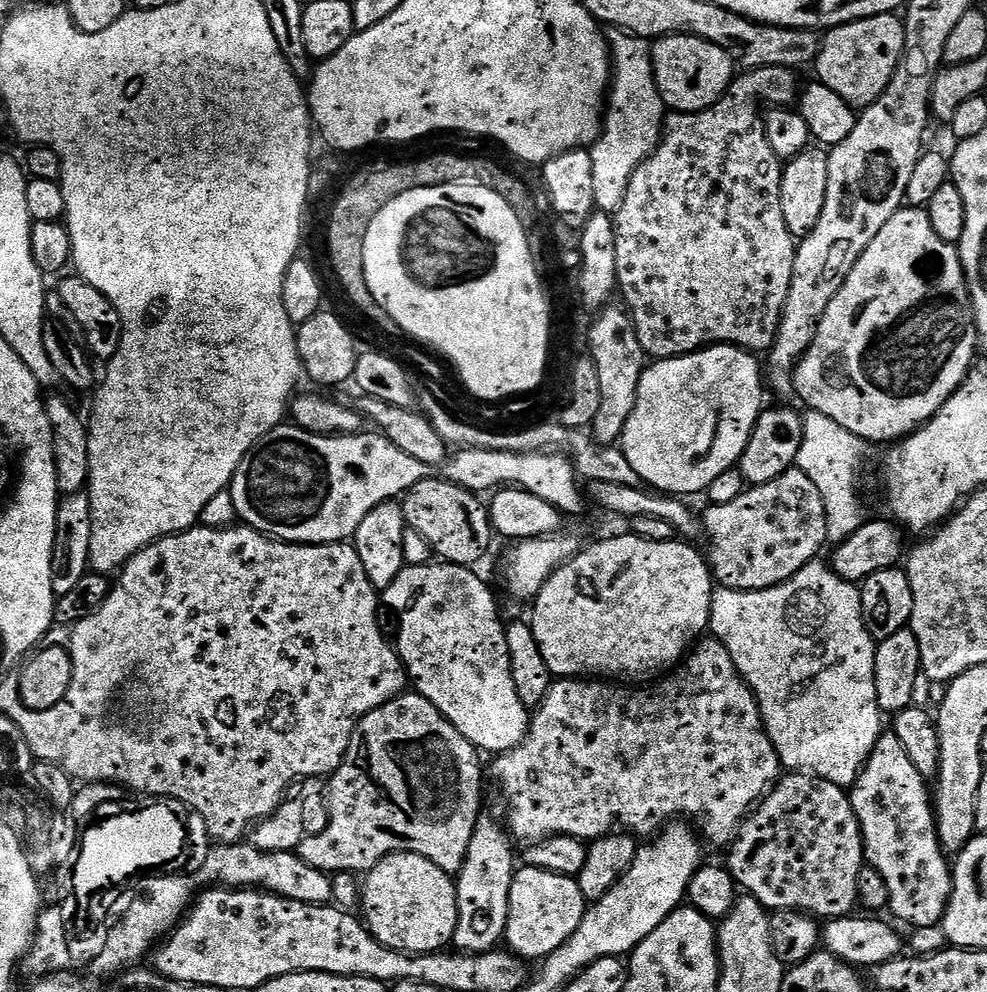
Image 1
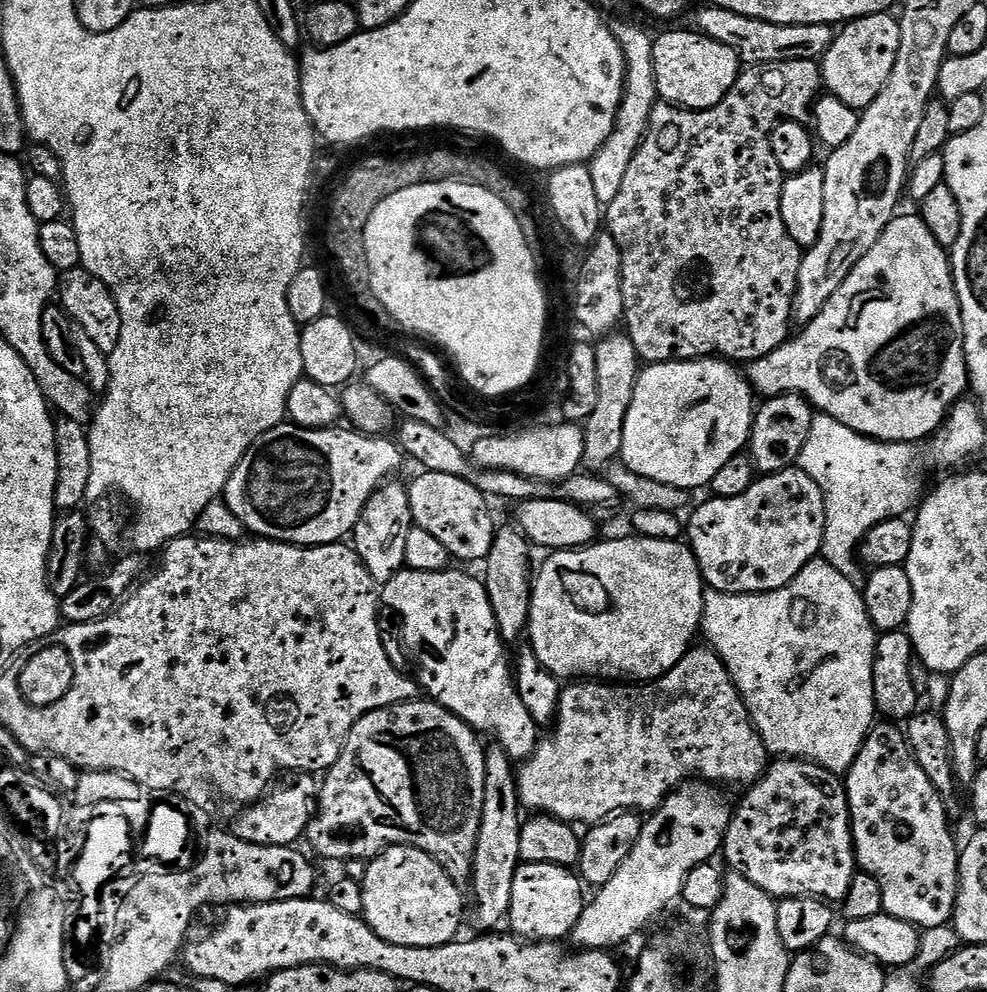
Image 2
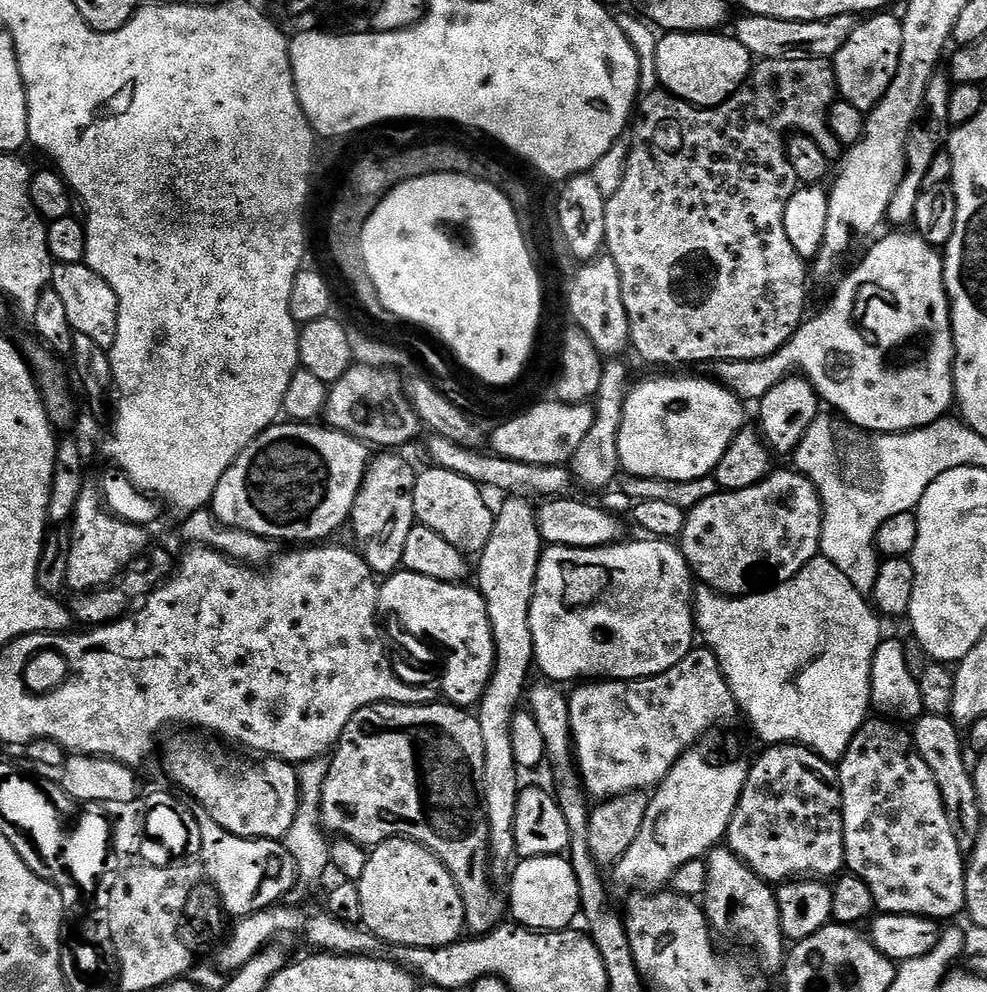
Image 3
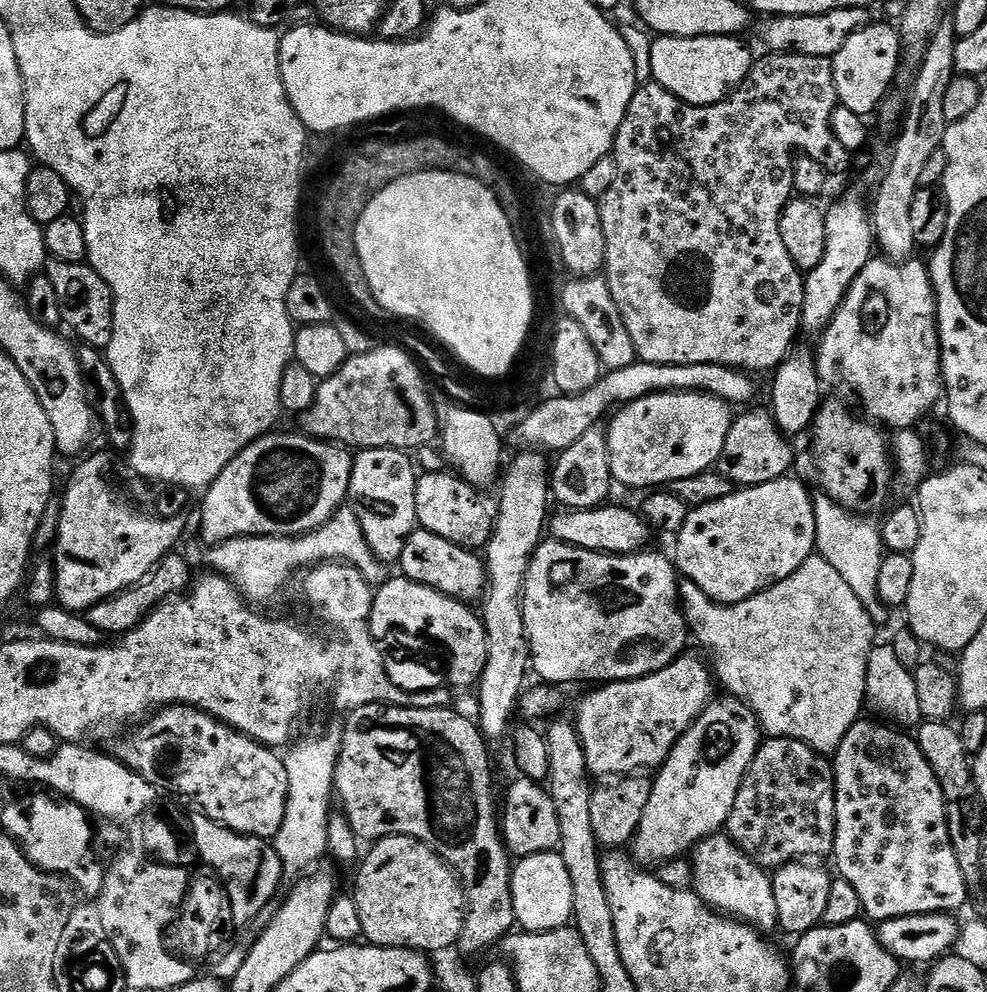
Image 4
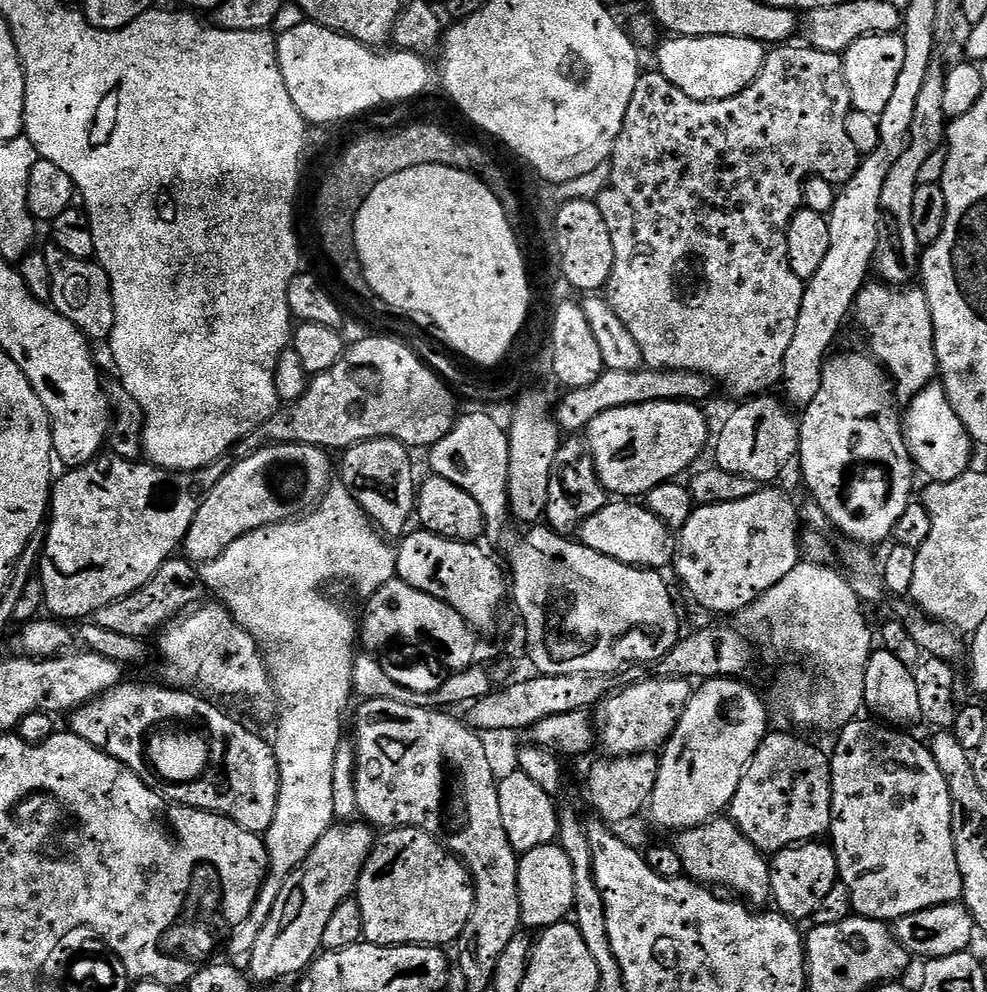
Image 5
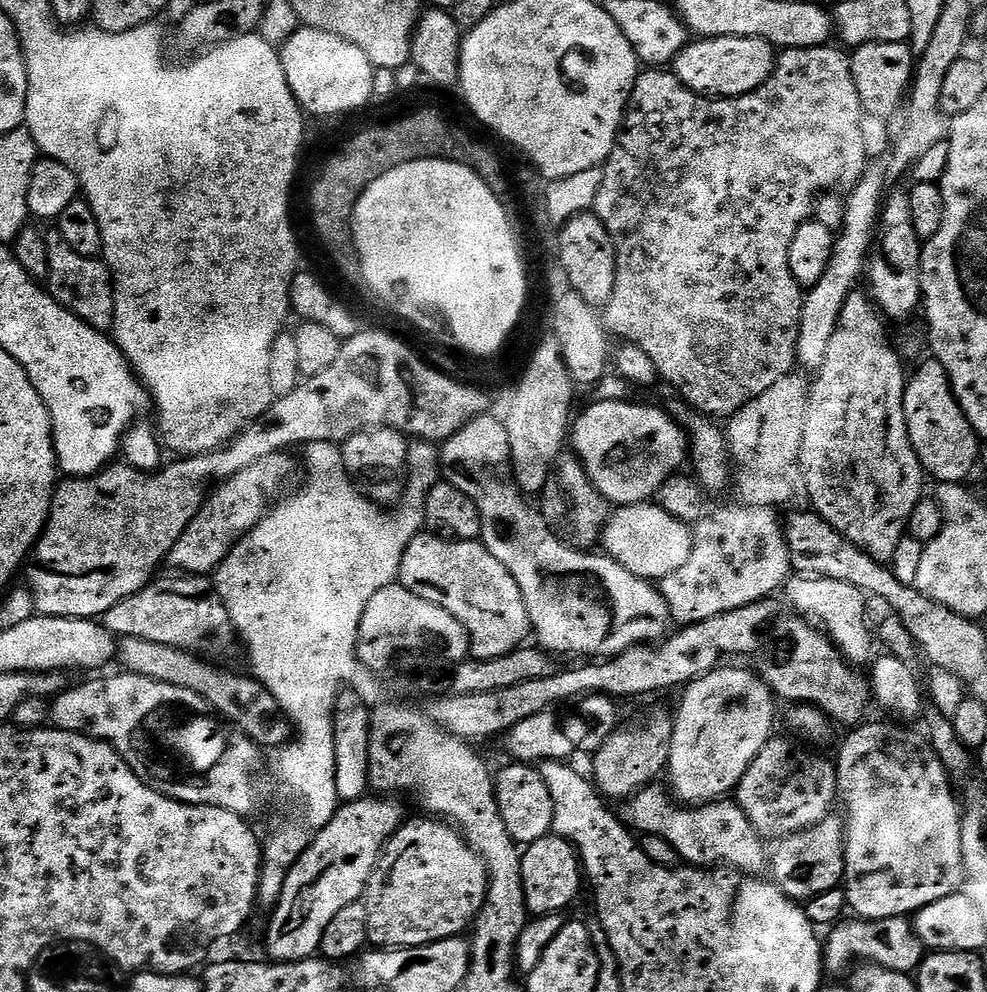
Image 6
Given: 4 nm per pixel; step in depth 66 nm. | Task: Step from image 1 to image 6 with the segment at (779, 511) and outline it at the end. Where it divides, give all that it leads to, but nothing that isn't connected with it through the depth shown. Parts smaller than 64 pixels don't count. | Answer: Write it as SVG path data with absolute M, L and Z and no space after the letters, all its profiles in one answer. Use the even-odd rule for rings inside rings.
M732 506L709 511L700 517L692 528L692 549L680 569L674 570L658 582L658 591L664 598L664 606L669 617L677 620L677 625L697 624L706 618L738 610L747 604L769 599L785 587L790 579L792 564L788 560L788 543L784 541L784 529L777 509L762 506Z

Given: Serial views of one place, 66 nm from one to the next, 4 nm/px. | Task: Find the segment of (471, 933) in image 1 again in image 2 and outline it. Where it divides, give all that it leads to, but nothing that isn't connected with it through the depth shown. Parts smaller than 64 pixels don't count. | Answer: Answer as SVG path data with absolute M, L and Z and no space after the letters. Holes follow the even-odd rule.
M492 746L485 751L486 790L482 790L482 826L478 826L478 842L472 859L472 882L470 900L476 905L470 908L472 932L488 934L501 923L505 923L510 910L510 898L514 894L514 874L522 863L518 842L522 823L522 805L514 762L505 754L504 749Z

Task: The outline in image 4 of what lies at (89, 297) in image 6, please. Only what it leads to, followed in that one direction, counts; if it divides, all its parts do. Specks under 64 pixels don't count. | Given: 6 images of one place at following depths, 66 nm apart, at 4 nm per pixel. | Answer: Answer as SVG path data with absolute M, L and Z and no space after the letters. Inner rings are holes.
M49 259L46 274L50 282L54 282L54 290L58 293L58 306L62 306L64 324L72 327L73 334L80 339L78 341L92 348L106 350L110 346L110 338L114 338L114 302L110 286L104 281L102 274L98 274L87 262L79 264L78 262L58 262L54 259Z

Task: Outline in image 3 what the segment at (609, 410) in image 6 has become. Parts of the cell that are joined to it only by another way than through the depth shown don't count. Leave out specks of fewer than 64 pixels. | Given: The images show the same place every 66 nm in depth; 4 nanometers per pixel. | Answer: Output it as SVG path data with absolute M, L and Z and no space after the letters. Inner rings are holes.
M656 376L629 391L618 434L620 467L627 475L690 482L715 473L718 462L722 462L722 454L726 454L730 442L745 427L745 405L719 380L707 379L700 376Z

